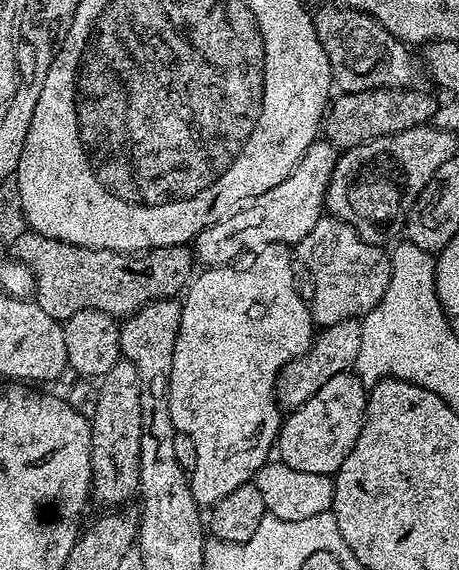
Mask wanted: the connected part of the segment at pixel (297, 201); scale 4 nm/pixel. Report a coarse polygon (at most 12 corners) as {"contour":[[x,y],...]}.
{"contour":[[318,138],[279,182],[191,247],[205,268],[296,246],[326,211],[339,152]]}

